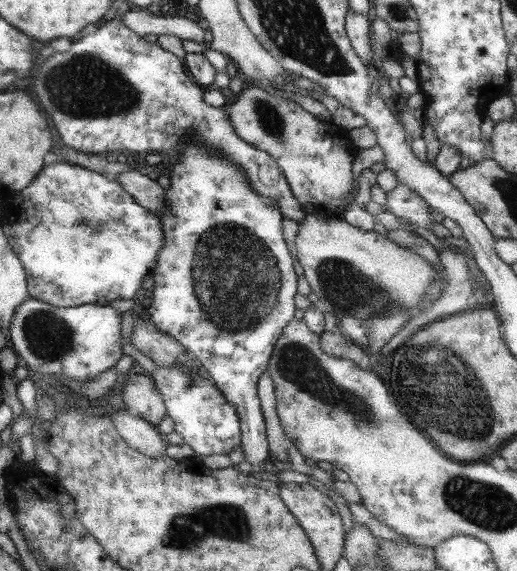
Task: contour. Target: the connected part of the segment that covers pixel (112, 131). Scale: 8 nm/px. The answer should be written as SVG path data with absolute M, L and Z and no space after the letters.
M114 17L108 18L94 33L76 38L70 46L65 54L55 52L49 60L44 58L41 66L37 66L31 90L45 112L49 112L49 118L53 120L64 146L91 155L112 157L120 150L126 154L147 150L165 154L181 149L185 142L198 142L208 150L218 150L226 160L236 164L244 172L252 191L273 201L274 208L280 212L282 218L298 224L303 222L307 213L292 195L287 178L276 161L268 152L263 152L235 136L236 132L225 110L213 108L203 102L203 92L193 82L189 82L179 58L162 50L152 38L140 37Z

